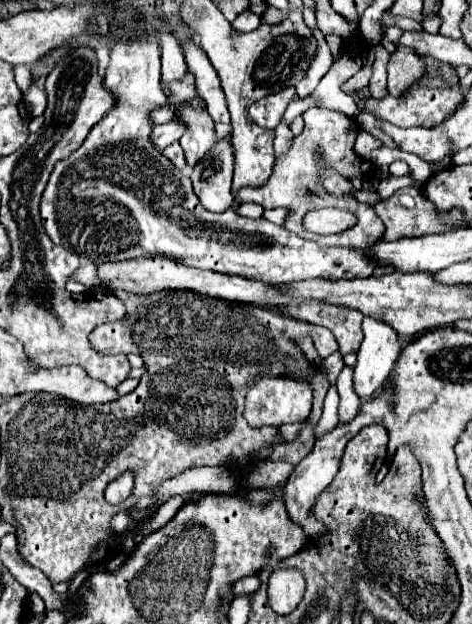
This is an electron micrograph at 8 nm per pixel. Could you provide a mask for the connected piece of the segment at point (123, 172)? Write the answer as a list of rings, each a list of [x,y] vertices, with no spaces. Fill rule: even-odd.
[[[137,18],[135,24],[131,24],[131,30],[139,32],[141,38],[137,40],[121,40],[121,42],[115,42],[111,46],[111,62],[109,62],[109,68],[107,68],[107,74],[105,74],[105,80],[103,80],[103,86],[115,96],[115,104],[113,108],[91,128],[89,136],[85,138],[85,142],[79,146],[79,150],[75,150],[67,160],[61,160],[59,164],[55,164],[53,172],[51,172],[51,180],[43,192],[43,200],[41,200],[41,216],[43,216],[43,224],[45,224],[45,230],[49,234],[49,238],[67,248],[69,252],[77,254],[79,258],[87,258],[91,262],[123,262],[123,260],[135,260],[135,258],[151,258],[151,256],[167,256],[175,262],[181,262],[185,266],[193,266],[193,268],[201,268],[201,270],[213,270],[213,272],[223,272],[223,274],[235,274],[235,276],[243,276],[243,278],[251,278],[251,280],[267,280],[271,284],[287,284],[287,282],[297,282],[297,280],[311,280],[311,278],[325,278],[325,280],[351,280],[351,278],[369,278],[373,274],[373,268],[375,268],[375,260],[371,260],[371,256],[367,256],[365,250],[361,248],[353,248],[353,246],[335,246],[335,248],[319,248],[315,242],[311,240],[305,240],[293,232],[289,232],[287,228],[283,226],[277,226],[265,218],[257,218],[257,220],[249,220],[249,218],[243,218],[239,216],[233,208],[229,208],[227,212],[221,212],[221,214],[215,214],[215,212],[209,212],[201,206],[199,198],[195,196],[193,192],[193,186],[191,186],[191,178],[181,172],[159,148],[155,148],[155,144],[151,144],[151,132],[153,132],[153,122],[151,122],[151,112],[153,110],[159,110],[167,98],[165,94],[161,92],[161,86],[159,86],[159,80],[161,80],[161,52],[159,52],[159,44],[157,44],[157,38],[155,38],[155,30],[143,20],[143,18]]]

